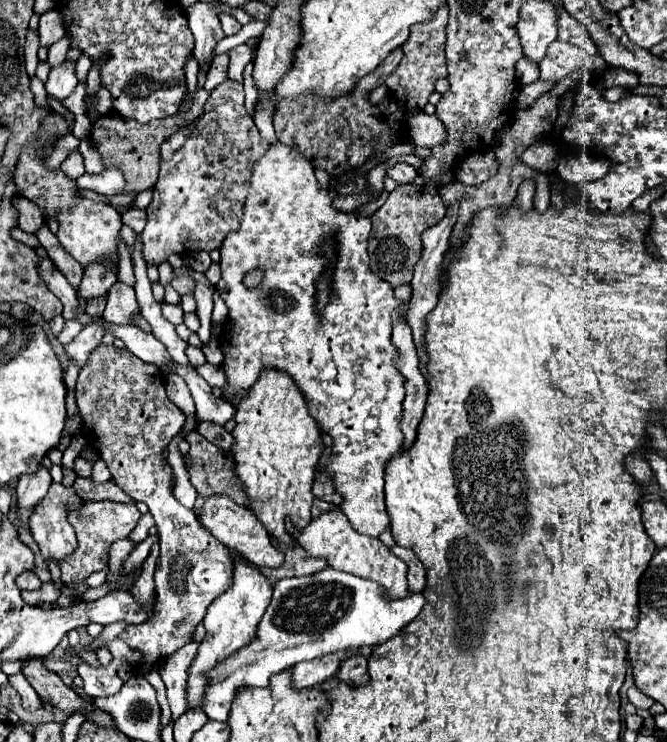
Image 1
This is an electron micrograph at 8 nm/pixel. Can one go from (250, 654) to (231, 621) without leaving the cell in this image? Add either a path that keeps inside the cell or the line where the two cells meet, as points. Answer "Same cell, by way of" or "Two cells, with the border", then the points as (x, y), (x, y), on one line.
Two cells, with the border (213, 669), (218, 668), (233, 653), (242, 649), (245, 645), (250, 645), (251, 641), (255, 640), (259, 623), (262, 621), (268, 606)

